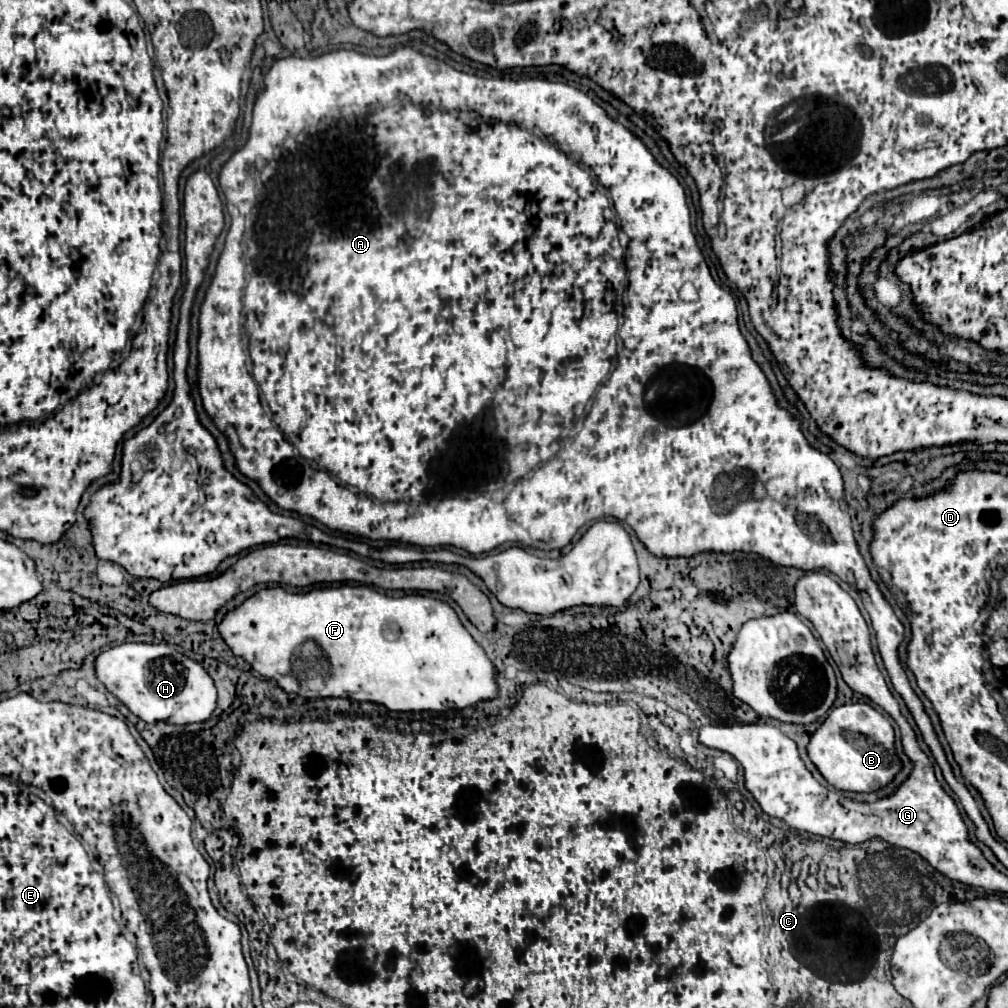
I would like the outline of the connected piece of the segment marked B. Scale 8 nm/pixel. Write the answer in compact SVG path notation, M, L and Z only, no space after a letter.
M852 703L830 711L828 719L810 739L808 757L832 787L852 793L870 793L892 783L902 771L902 763L898 763L894 753L894 741L894 729L884 715L866 703Z

